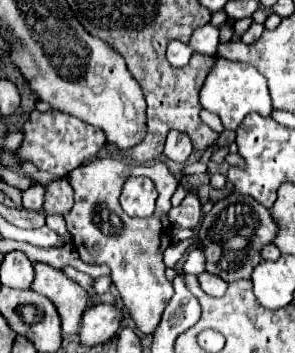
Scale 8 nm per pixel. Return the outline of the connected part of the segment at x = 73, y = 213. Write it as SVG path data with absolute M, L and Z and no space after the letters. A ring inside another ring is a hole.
M103 158L81 164L67 178L75 190L75 204L65 214L65 222L81 260L87 264L109 266L113 284L117 286L121 300L137 328L143 334L151 334L157 328L169 298L173 296L173 284L165 278L163 250L171 244L173 232L167 220L167 212L171 210L169 200L177 188L177 180L163 162L135 164L121 158ZM131 176L151 178L159 192L157 208L149 218L133 218L125 214L119 204L121 188Z

